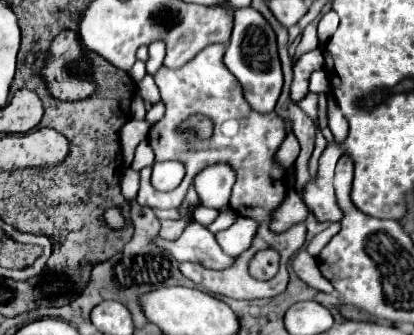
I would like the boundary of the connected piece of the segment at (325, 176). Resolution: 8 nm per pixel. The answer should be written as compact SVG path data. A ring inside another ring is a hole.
M328 145L328 149L322 152L320 157L320 169L318 169L316 179L312 179L304 191L304 201L314 211L318 221L340 221L342 219L342 211L337 206L333 188L333 177L334 145Z

